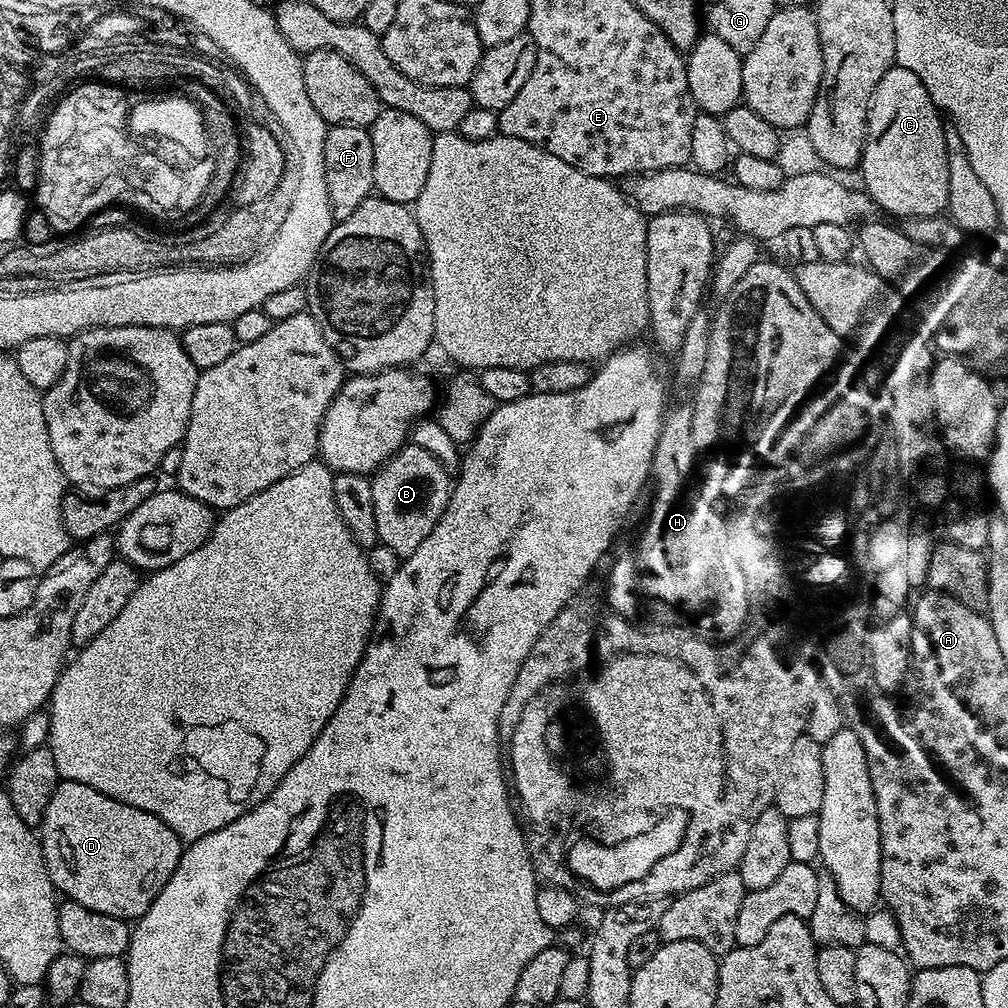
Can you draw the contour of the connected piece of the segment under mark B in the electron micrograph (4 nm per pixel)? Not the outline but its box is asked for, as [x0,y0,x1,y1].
[371,442,450,558]

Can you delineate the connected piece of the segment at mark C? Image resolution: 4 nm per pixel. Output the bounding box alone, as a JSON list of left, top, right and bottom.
[858,66,950,218]

